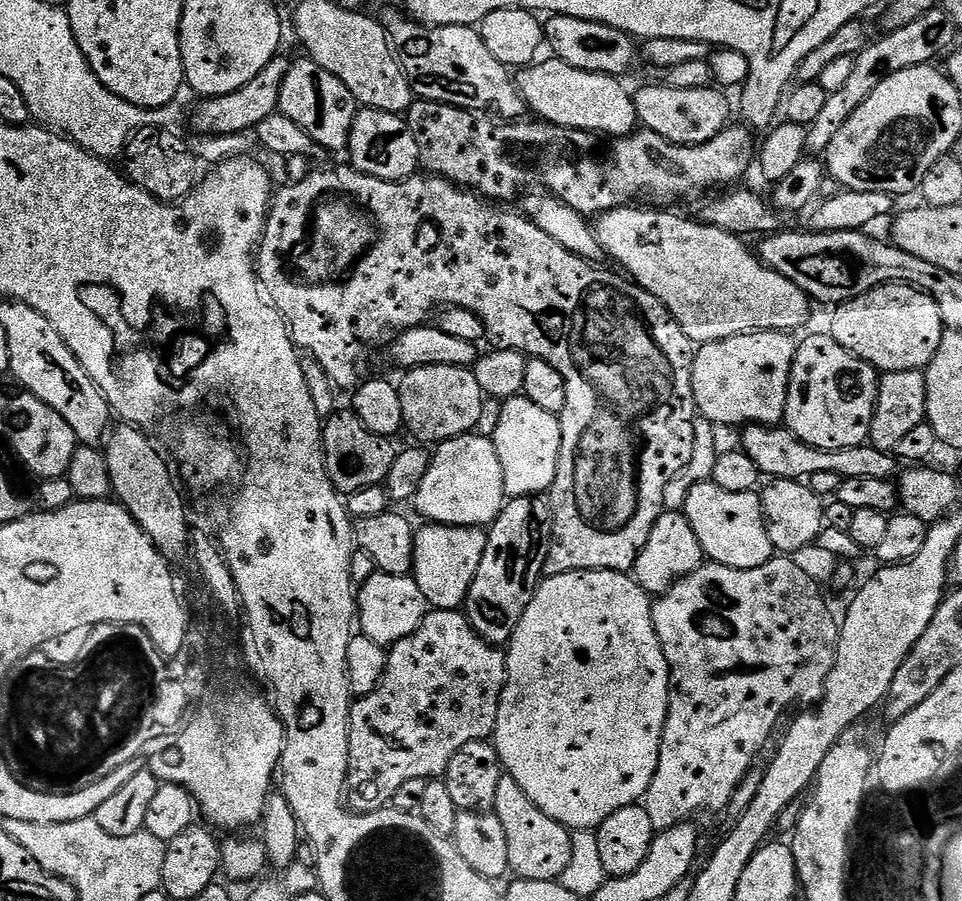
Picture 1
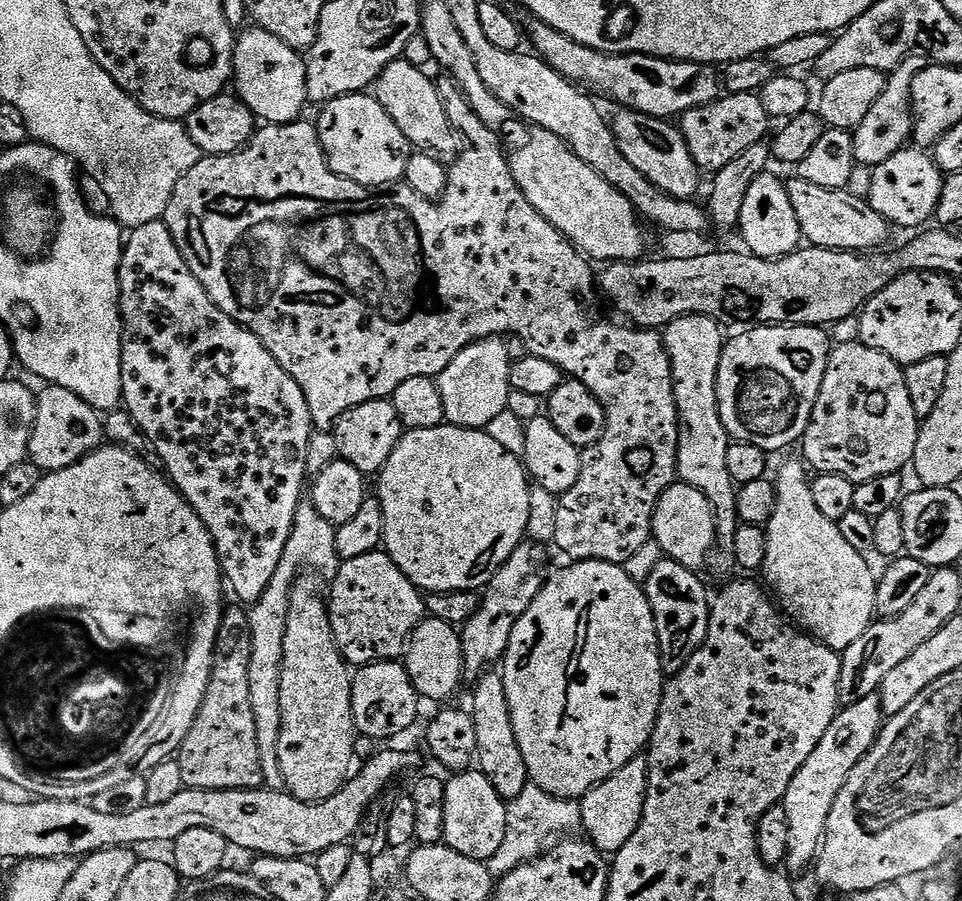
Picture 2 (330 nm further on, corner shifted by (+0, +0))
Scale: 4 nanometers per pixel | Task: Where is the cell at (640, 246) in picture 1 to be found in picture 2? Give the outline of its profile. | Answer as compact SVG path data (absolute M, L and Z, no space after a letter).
M533 127L531 131L532 133L508 156L512 177L514 182L518 182L522 194L526 194L526 202L530 202L530 206L534 206L534 210L538 210L538 214L542 214L546 222L553 224L562 235L571 240L593 261L615 262L641 259L645 255L644 232L640 229L641 221L638 219L635 206L621 192L614 190L614 186L606 182L606 178L590 170L590 166L586 166L582 158L578 158L564 145L562 138L550 134L545 128Z

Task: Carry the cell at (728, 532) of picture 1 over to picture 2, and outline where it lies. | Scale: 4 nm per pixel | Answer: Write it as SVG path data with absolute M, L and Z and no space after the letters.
M683 482L672 483L656 503L652 515L652 540L664 551L661 553L667 559L676 560L687 568L700 570L708 560L708 551L713 551L716 542L716 519L706 494Z

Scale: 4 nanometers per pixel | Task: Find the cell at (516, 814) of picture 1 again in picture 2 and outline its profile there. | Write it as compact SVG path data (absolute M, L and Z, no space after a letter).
M489 670L483 673L475 684L470 711L474 718L474 730L478 733L478 771L487 778L490 786L494 786L494 790L498 790L500 797L509 802L517 798L530 781L526 758L522 758L522 750L518 750L518 738L514 738L514 722L510 718L510 706L506 702L504 678L499 671Z

